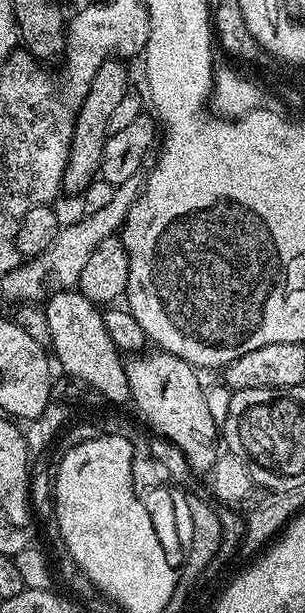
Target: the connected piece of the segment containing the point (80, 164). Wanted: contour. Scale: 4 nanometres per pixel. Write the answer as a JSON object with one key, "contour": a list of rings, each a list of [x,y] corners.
{"contour":[[[112,60],[101,64],[101,68],[97,70],[97,76],[93,76],[93,84],[89,84],[89,92],[77,112],[77,120],[73,128],[73,140],[69,148],[69,160],[63,173],[62,193],[64,195],[82,195],[83,191],[87,189],[87,185],[90,182],[96,181],[103,149],[107,143],[109,119],[113,111],[116,110],[121,96],[125,96],[129,92],[127,70],[123,66],[126,65],[119,60]]]}

